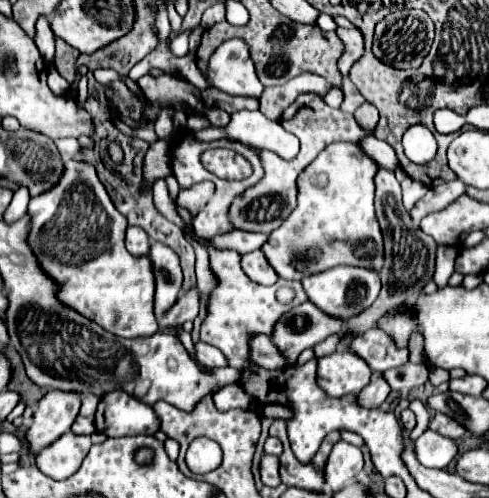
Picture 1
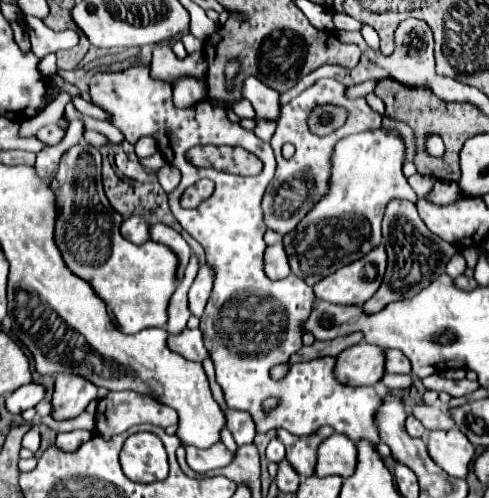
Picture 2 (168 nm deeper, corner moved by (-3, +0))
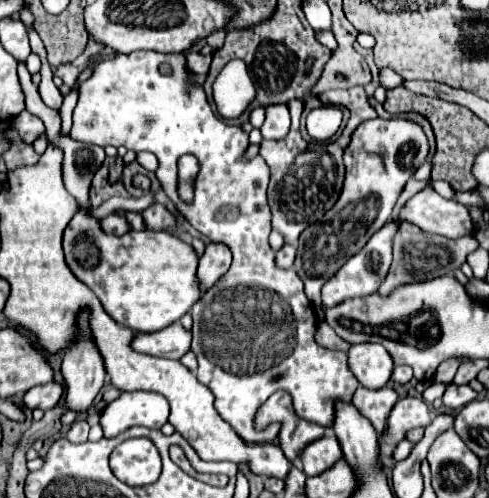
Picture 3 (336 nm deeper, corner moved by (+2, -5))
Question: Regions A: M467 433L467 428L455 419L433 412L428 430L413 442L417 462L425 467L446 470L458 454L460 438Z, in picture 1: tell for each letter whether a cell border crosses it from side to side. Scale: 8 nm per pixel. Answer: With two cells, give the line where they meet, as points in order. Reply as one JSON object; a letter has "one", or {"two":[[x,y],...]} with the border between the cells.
{"A":{"two":[[428,430],[431,429],[439,432],[444,436],[453,438],[457,442]]}}

